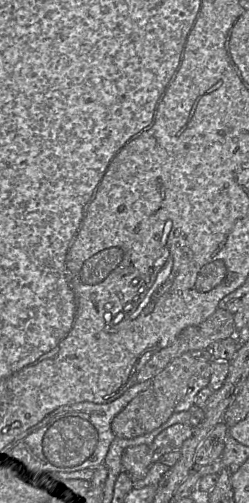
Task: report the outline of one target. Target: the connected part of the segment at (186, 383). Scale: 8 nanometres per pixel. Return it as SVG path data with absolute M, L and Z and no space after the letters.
M209 348L188 351L172 360L151 379L151 385L136 395L112 420L117 438L133 439L158 428L174 413L174 408L187 394L199 371L213 360Z

